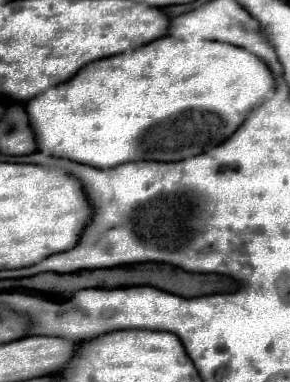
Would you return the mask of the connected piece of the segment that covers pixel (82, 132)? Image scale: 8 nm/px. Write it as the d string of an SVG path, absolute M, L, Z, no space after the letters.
M165 37L157 39L157 43L137 47L137 51L123 51L121 55L87 63L69 83L49 87L45 95L22 103L27 109L39 151L97 169L109 169L129 161L181 161L205 153L233 135L253 107L267 99L273 85L273 75L267 65L247 49L219 41L181 41Z

